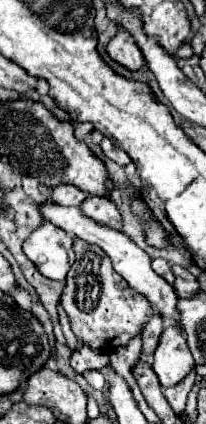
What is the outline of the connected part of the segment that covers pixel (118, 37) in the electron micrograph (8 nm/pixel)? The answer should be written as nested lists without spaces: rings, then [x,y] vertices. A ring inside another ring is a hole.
[[[121,28],[111,38],[111,42],[107,44],[107,52],[115,62],[123,64],[129,70],[137,70],[145,64],[145,58],[141,56],[141,50],[137,48],[137,42],[129,36],[129,32],[125,32],[125,28]]]

